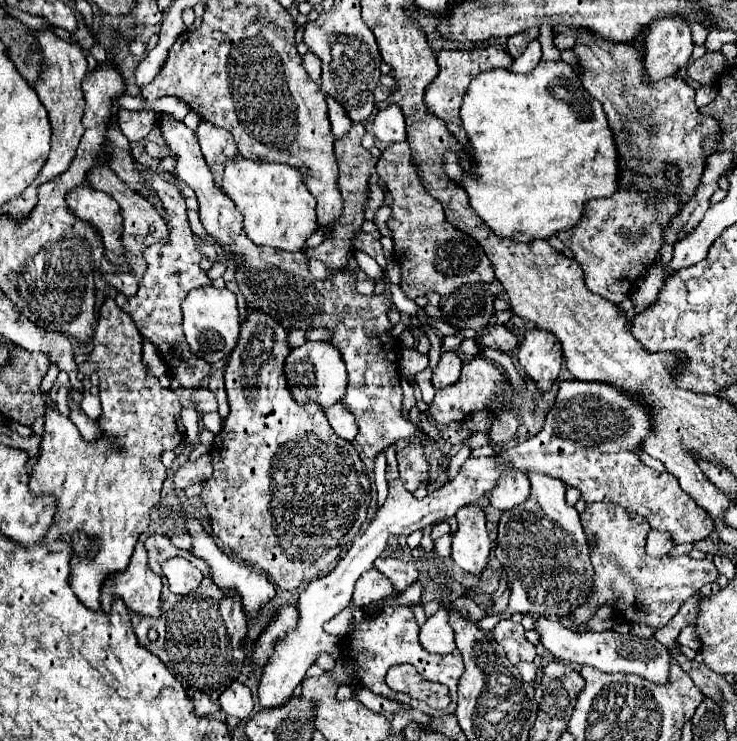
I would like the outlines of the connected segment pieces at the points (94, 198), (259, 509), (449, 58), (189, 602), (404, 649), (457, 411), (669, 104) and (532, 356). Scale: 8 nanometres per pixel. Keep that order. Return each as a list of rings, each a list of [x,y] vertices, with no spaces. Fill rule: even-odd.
[[[89,185],[75,187],[69,195],[65,195],[67,207],[81,219],[93,225],[101,237],[111,263],[123,261],[121,233],[123,233],[123,217],[115,199],[111,199],[103,191],[95,191]]]
[[[249,309],[247,317],[241,325],[239,343],[231,351],[227,367],[225,367],[225,389],[227,389],[227,399],[229,399],[231,413],[223,421],[223,431],[219,431],[215,435],[215,441],[213,441],[213,447],[211,447],[213,477],[209,481],[205,481],[205,489],[201,493],[201,499],[203,499],[205,509],[209,513],[213,535],[219,539],[219,543],[227,551],[231,551],[245,565],[265,573],[267,579],[273,585],[277,585],[281,589],[297,589],[303,581],[309,583],[309,581],[317,579],[325,569],[329,569],[339,559],[345,545],[351,545],[351,541],[357,537],[357,533],[361,531],[361,527],[367,519],[367,509],[369,509],[369,503],[371,503],[371,485],[369,485],[367,469],[365,469],[363,461],[359,459],[359,453],[357,453],[355,445],[351,441],[341,439],[329,427],[329,421],[325,419],[325,411],[321,407],[317,407],[317,403],[297,403],[293,399],[293,395],[289,391],[289,385],[287,385],[287,379],[285,379],[285,359],[291,351],[287,335],[289,335],[289,329],[281,327],[281,323],[277,323],[277,319],[273,319],[273,315],[263,313],[259,309]]]
[[[487,45],[487,47],[475,47],[475,49],[455,49],[455,51],[439,51],[437,53],[437,63],[439,63],[439,75],[437,79],[427,87],[425,91],[425,103],[429,107],[429,111],[433,111],[437,117],[445,119],[447,129],[453,131],[461,143],[461,147],[465,151],[469,151],[469,141],[465,139],[465,129],[461,127],[461,117],[459,117],[459,109],[461,109],[461,101],[463,95],[471,83],[473,77],[477,77],[481,71],[493,69],[493,67],[505,67],[509,69],[513,63],[513,57],[509,55],[509,51],[505,51],[501,45]]]
[[[149,535],[145,539],[145,547],[149,553],[149,567],[153,571],[161,571],[161,563],[167,559],[167,555],[181,555],[203,573],[201,585],[185,597],[173,595],[165,583],[161,595],[173,603],[169,603],[169,607],[161,607],[163,615],[151,619],[151,623],[145,623],[143,627],[155,627],[159,631],[159,639],[139,639],[139,643],[143,647],[149,647],[151,653],[157,655],[165,663],[165,667],[181,679],[181,683],[189,689],[189,699],[193,701],[193,711],[197,715],[213,715],[219,711],[219,693],[233,679],[237,679],[245,659],[243,639],[247,633],[247,619],[241,611],[241,599],[225,599],[225,595],[221,595],[221,589],[213,583],[213,579],[209,579],[209,567],[205,567],[205,561],[173,547],[173,543],[167,537]]]
[[[397,605],[397,607],[383,607],[379,613],[375,615],[367,615],[363,619],[361,625],[351,625],[349,633],[343,639],[341,645],[341,653],[351,659],[355,663],[355,675],[359,679],[359,683],[363,687],[369,687],[373,693],[389,697],[389,699],[397,699],[404,704],[409,704],[413,708],[421,710],[423,713],[437,718],[449,713],[455,713],[455,705],[457,705],[457,681],[463,673],[463,659],[457,651],[449,653],[449,655],[433,655],[427,653],[421,645],[419,645],[419,625],[415,621],[415,615],[411,611],[411,607],[407,605]],[[399,663],[411,663],[419,675],[427,681],[439,681],[443,685],[449,687],[451,693],[451,703],[445,709],[435,710],[425,705],[422,701],[414,700],[403,693],[395,693],[393,689],[389,689],[389,685],[385,683],[385,673],[391,665],[399,665]]]
[[[477,355],[463,365],[461,377],[453,387],[439,389],[435,393],[435,399],[433,399],[433,403],[429,403],[427,411],[433,417],[433,421],[437,423],[437,427],[443,429],[445,425],[449,425],[453,421],[461,423],[465,417],[469,417],[475,411],[489,411],[489,407],[493,409],[493,407],[509,405],[509,393],[511,393],[511,383],[503,377],[501,369],[495,367],[489,359]]]
[[[575,29],[575,37],[577,43],[573,47],[573,53],[579,59],[579,71],[581,71],[581,81],[583,87],[603,105],[605,115],[609,125],[613,127],[615,133],[623,133],[617,135],[617,153],[619,153],[619,167],[621,167],[621,175],[619,181],[623,187],[637,187],[649,195],[655,195],[657,189],[661,191],[673,191],[665,179],[665,163],[671,161],[681,169],[681,187],[677,189],[681,201],[689,201],[689,197],[695,193],[695,187],[699,183],[699,177],[705,169],[705,151],[701,147],[701,139],[705,135],[719,135],[719,125],[715,119],[705,117],[697,111],[697,105],[693,101],[695,97],[695,89],[691,89],[677,73],[669,75],[665,79],[661,79],[659,83],[651,83],[647,81],[645,67],[643,67],[643,37],[637,39],[637,43],[611,43],[601,39],[599,35],[593,35],[593,31],[589,33],[587,29]],[[647,129],[655,131],[655,137],[649,137]]]
[[[531,329],[525,333],[525,341],[519,347],[519,363],[525,373],[537,381],[539,389],[547,391],[551,383],[557,379],[563,355],[557,337],[549,331]]]

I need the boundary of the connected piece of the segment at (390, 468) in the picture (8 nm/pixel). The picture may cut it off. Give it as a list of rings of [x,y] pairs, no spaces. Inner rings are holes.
[[[393,444],[393,445],[390,445],[385,450],[385,456],[387,461],[387,468],[386,468],[387,481],[392,481],[393,479],[399,477],[395,449],[396,449],[396,445]]]

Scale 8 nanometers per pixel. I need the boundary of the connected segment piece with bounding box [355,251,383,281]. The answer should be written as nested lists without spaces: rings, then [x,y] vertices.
[[[355,251],[355,261],[357,261],[357,265],[371,277],[371,279],[381,279],[383,277],[383,271],[381,271],[381,267],[377,265],[377,261],[373,259],[373,257],[369,257],[369,255],[365,255],[363,251]]]

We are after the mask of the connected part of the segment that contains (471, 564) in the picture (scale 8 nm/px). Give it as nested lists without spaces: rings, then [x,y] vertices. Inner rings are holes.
[[[467,505],[455,515],[457,531],[453,535],[453,561],[471,575],[481,575],[489,561],[491,541],[485,529],[485,513],[477,505]]]

